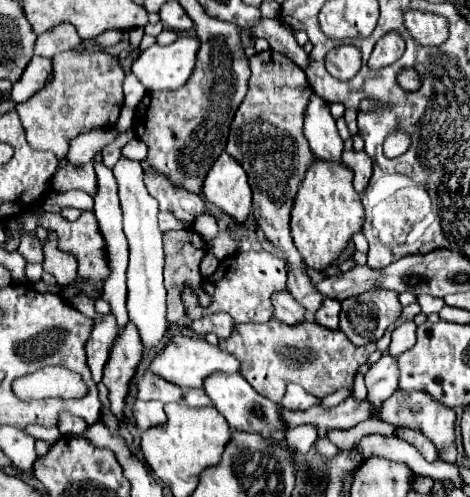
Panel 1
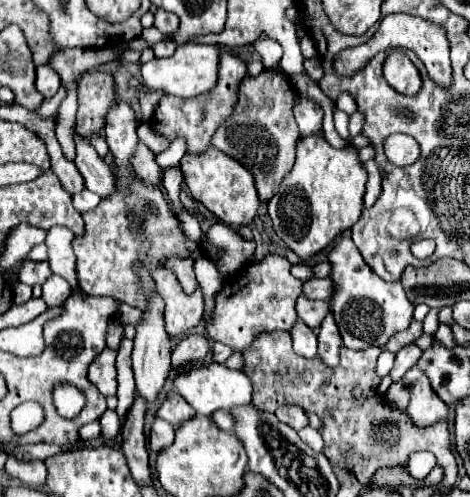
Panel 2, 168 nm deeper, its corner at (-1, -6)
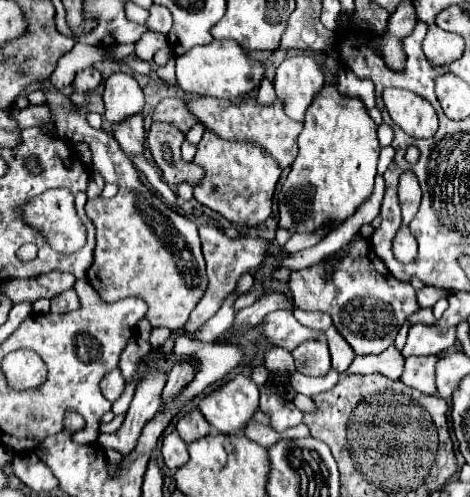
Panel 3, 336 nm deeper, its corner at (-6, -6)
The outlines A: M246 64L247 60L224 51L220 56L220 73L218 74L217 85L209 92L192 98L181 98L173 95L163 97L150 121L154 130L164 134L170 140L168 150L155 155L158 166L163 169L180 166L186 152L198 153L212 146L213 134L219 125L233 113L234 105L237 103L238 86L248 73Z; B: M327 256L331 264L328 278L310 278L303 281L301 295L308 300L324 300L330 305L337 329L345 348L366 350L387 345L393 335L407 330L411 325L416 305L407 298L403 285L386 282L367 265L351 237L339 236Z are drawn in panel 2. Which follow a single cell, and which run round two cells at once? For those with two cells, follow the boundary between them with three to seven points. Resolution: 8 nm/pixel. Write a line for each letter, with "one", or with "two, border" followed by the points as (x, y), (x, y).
A: two, border (170, 141), (175, 137), (182, 136), (185, 139), (187, 151)
B: two, border (327, 279), (332, 283), (329, 302)

